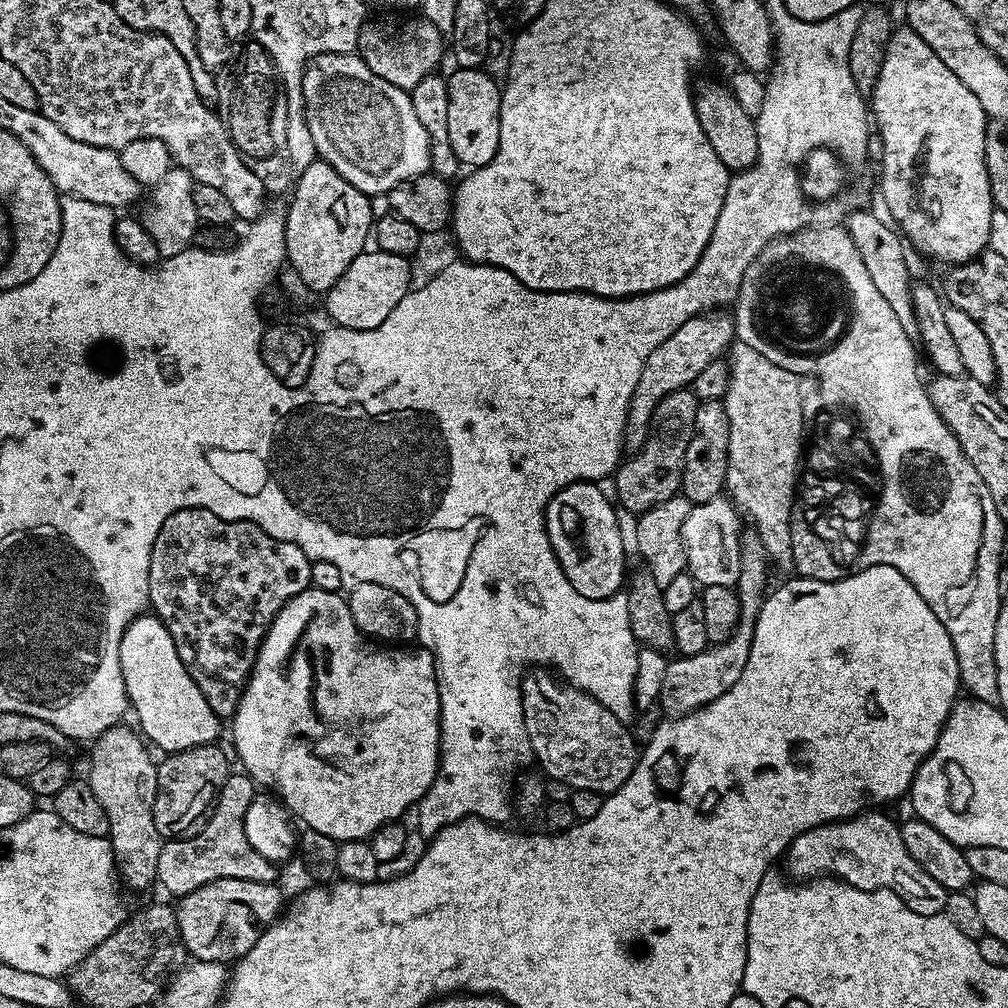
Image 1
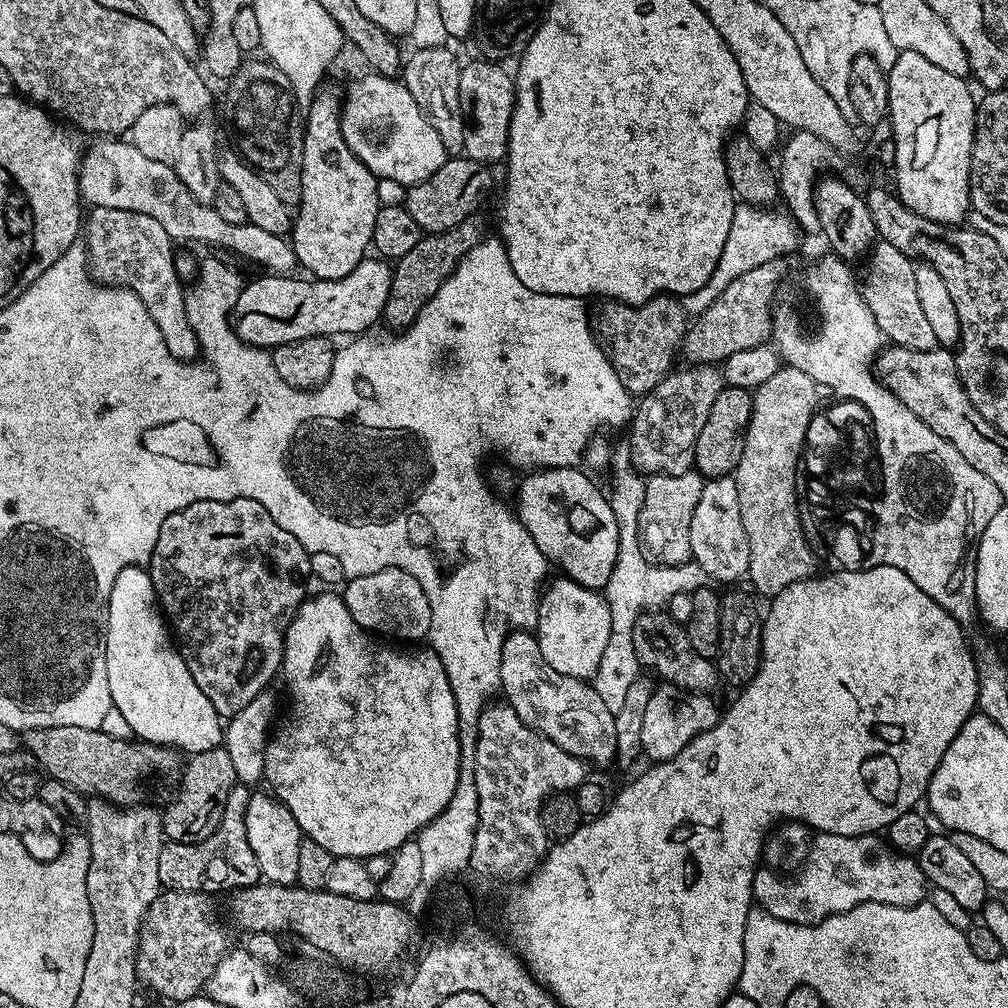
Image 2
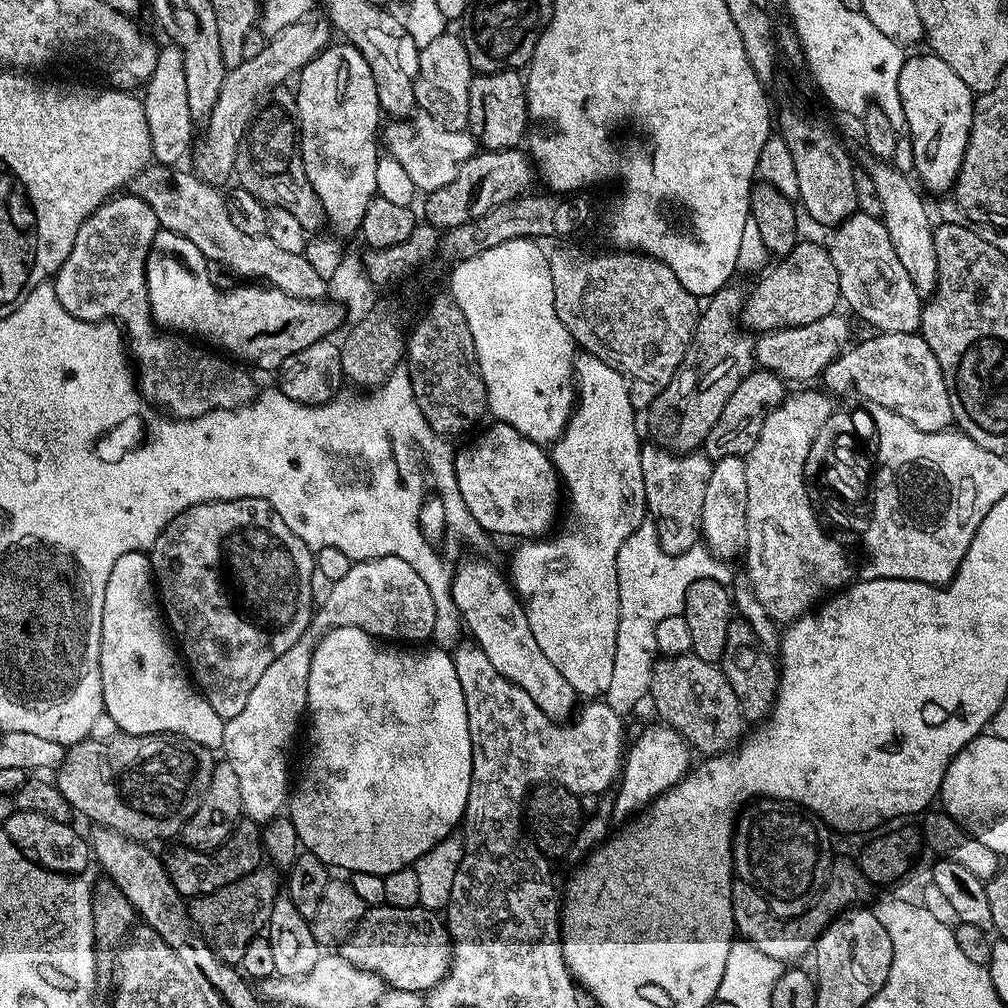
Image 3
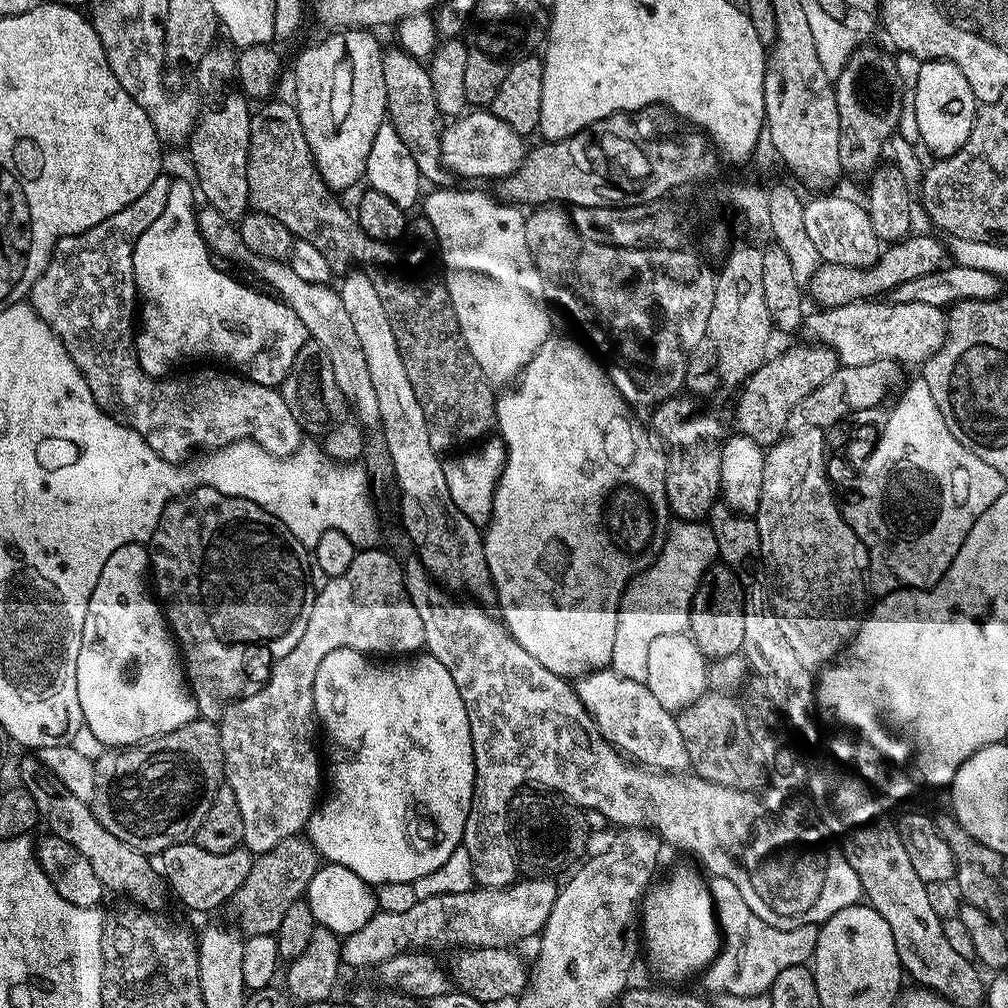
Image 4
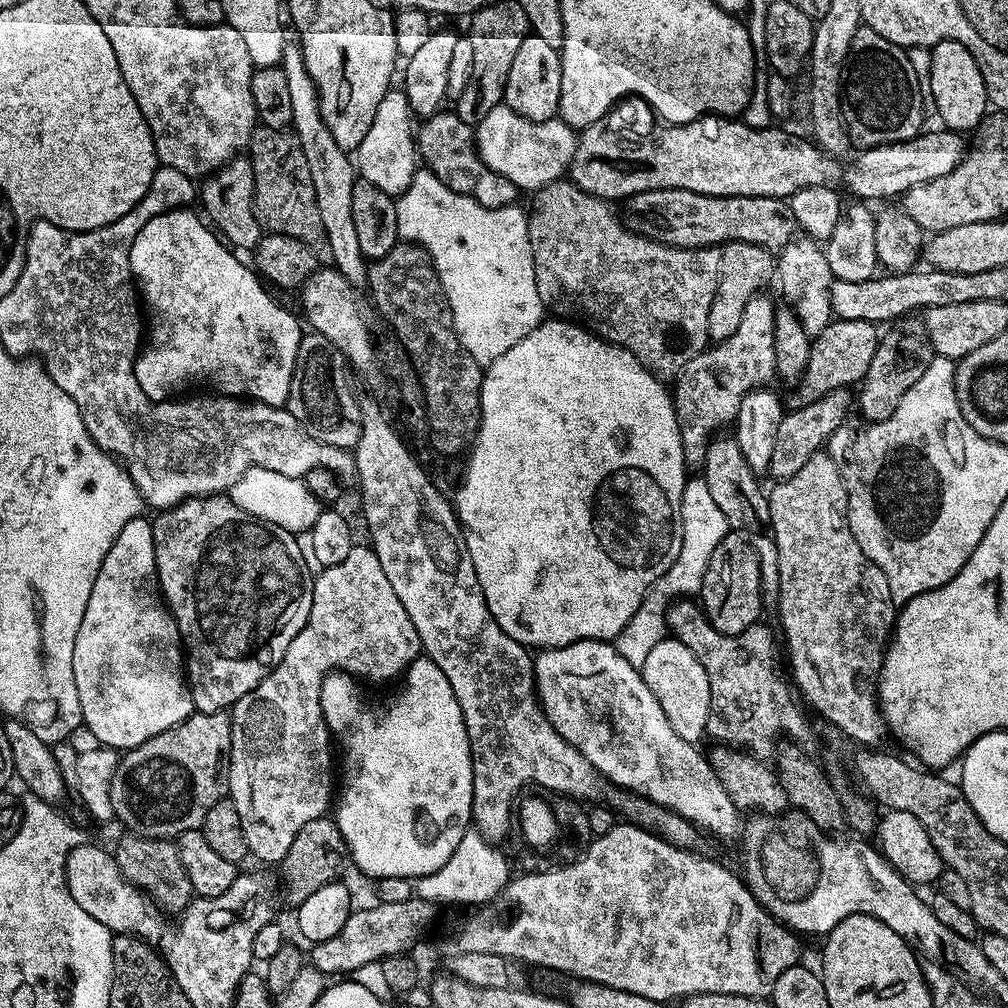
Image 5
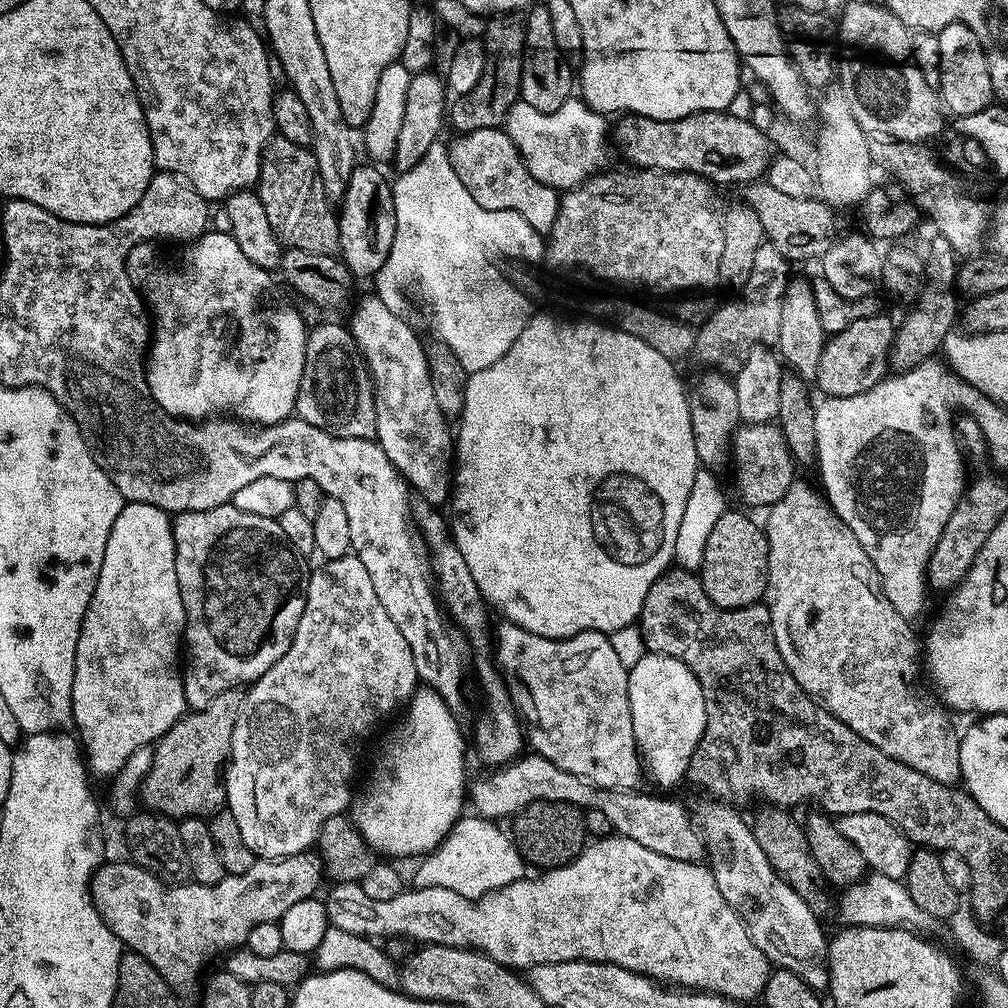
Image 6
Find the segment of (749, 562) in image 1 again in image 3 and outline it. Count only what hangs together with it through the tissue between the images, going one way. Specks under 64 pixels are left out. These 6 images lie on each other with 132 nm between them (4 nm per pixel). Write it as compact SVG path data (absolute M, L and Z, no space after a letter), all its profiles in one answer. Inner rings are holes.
M667 726L659 727L646 729L633 744L631 741L627 749L618 787L614 792L614 812L617 817L635 817L690 771L693 749L688 747L688 742L682 738L682 734L678 734L678 730Z

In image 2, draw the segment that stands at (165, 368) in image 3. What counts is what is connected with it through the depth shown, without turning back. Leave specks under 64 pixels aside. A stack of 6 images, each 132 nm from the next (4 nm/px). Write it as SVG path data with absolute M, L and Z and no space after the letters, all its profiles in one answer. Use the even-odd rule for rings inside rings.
M92 208L86 216L86 247L88 271L93 280L129 288L150 310L150 318L162 330L162 338L170 354L179 360L195 361L201 355L196 332L188 321L186 288L176 273L174 242L166 234L162 222L150 218L150 214L138 214L134 210Z

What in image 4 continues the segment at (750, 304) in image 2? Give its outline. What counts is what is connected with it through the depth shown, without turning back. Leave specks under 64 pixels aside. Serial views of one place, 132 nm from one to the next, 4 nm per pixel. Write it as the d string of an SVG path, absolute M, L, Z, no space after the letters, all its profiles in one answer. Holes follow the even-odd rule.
M909 235L907 238L897 240L889 250L881 251L879 259L875 260L868 268L855 268L845 264L824 262L817 267L810 279L812 296L817 300L817 305L824 308L837 308L853 304L855 300L871 300L880 298L883 294L891 293L893 288L900 284L910 282L914 278L928 276L932 272L939 272L945 267L946 248L939 244L932 236Z

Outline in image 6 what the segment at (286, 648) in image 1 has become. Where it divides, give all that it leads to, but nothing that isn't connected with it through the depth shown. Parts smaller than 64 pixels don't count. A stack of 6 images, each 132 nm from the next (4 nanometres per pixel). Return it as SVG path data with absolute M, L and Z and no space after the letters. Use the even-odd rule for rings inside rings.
M423 686L412 691L406 710L408 749L404 752L405 760L396 760L395 747L381 752L376 774L366 780L364 793L361 796L359 793L350 805L352 827L373 853L384 855L381 857L424 858L435 853L465 811L466 740L444 703L441 697Z

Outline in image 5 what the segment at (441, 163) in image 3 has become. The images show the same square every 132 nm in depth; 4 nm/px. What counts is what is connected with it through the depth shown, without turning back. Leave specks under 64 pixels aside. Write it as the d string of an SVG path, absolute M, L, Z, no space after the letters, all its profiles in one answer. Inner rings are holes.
M503 103L494 106L494 110L490 110L490 114L486 114L486 118L482 118L474 128L474 147L482 163L492 171L500 168L497 174L502 178L512 176L510 182L516 180L513 184L516 189L521 184L539 184L544 188L544 180L552 183L552 176L560 179L556 172L563 177L565 174L560 168L569 171L569 165L564 163L564 156L569 156L568 144L577 144L577 137L563 120L553 118L534 122L522 118Z

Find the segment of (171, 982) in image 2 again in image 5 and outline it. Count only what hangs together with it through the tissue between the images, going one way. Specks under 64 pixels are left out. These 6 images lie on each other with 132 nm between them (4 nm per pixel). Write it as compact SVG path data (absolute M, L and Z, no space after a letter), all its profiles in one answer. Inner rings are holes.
M322 815L314 818L314 822L306 822L306 826L302 826L302 830L298 830L298 835L294 837L286 858L278 865L280 884L284 887L284 900L289 904L289 909L299 908L306 898L310 898L310 894L314 894L314 890L322 890L322 886L339 881L340 871L349 860L348 848L335 819Z

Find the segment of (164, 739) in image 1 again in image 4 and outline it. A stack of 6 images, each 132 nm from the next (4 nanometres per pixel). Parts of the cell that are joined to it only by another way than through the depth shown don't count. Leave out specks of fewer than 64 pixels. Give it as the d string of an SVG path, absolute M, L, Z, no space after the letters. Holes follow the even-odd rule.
M143 543L123 544L106 558L106 566L102 566L102 574L98 578L98 586L94 586L94 594L90 596L90 610L86 612L86 626L82 630L82 650L78 652L78 682L84 701L84 714L87 723L92 724L96 736L105 740L108 746L131 746L140 743L141 740L152 740L155 736L161 736L167 732L178 730L182 726L192 723L201 715L196 700L192 697L189 681L186 679L186 668L182 663L178 645L169 629L164 609L158 603L153 589L150 587L150 552Z

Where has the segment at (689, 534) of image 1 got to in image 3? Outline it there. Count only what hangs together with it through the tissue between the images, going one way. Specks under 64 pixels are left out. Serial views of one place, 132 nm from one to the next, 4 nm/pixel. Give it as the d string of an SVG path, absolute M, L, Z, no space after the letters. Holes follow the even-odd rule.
M731 456L713 463L710 482L706 482L706 498L702 502L700 531L709 552L721 562L732 562L748 547L748 519L746 518L745 457Z

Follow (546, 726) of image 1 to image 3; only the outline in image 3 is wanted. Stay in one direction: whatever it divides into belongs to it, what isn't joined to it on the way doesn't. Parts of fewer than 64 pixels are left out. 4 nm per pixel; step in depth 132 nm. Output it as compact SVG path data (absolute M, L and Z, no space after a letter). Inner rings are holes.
M464 560L460 565L457 563L452 573L452 597L460 611L463 627L472 631L471 639L482 650L482 654L490 658L494 670L498 670L502 678L522 686L551 720L567 721L577 711L578 697L574 686L570 686L570 682L566 682L566 678L562 678L562 674L550 666L550 658L542 654L530 631L524 605L505 573L503 576L494 565L484 560Z

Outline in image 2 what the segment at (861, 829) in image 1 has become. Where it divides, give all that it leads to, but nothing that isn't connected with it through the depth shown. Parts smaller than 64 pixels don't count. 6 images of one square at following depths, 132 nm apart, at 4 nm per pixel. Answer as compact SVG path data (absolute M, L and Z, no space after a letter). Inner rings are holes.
M819 833L811 841L802 867L791 878L781 878L767 866L757 867L752 899L774 918L791 924L815 924L836 912L854 910L854 906L866 902L882 902L903 908L925 903L930 884L917 861L911 855L893 850L880 839L876 834L843 836Z

